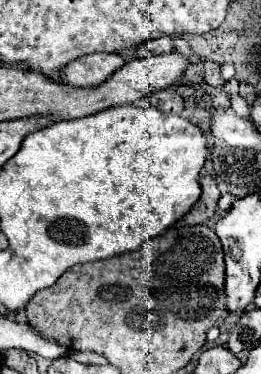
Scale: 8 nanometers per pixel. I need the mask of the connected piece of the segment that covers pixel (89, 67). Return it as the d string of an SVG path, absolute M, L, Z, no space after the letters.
M90 54L88 58L78 58L64 68L66 82L76 88L96 88L104 84L110 74L120 70L126 60L120 54Z

